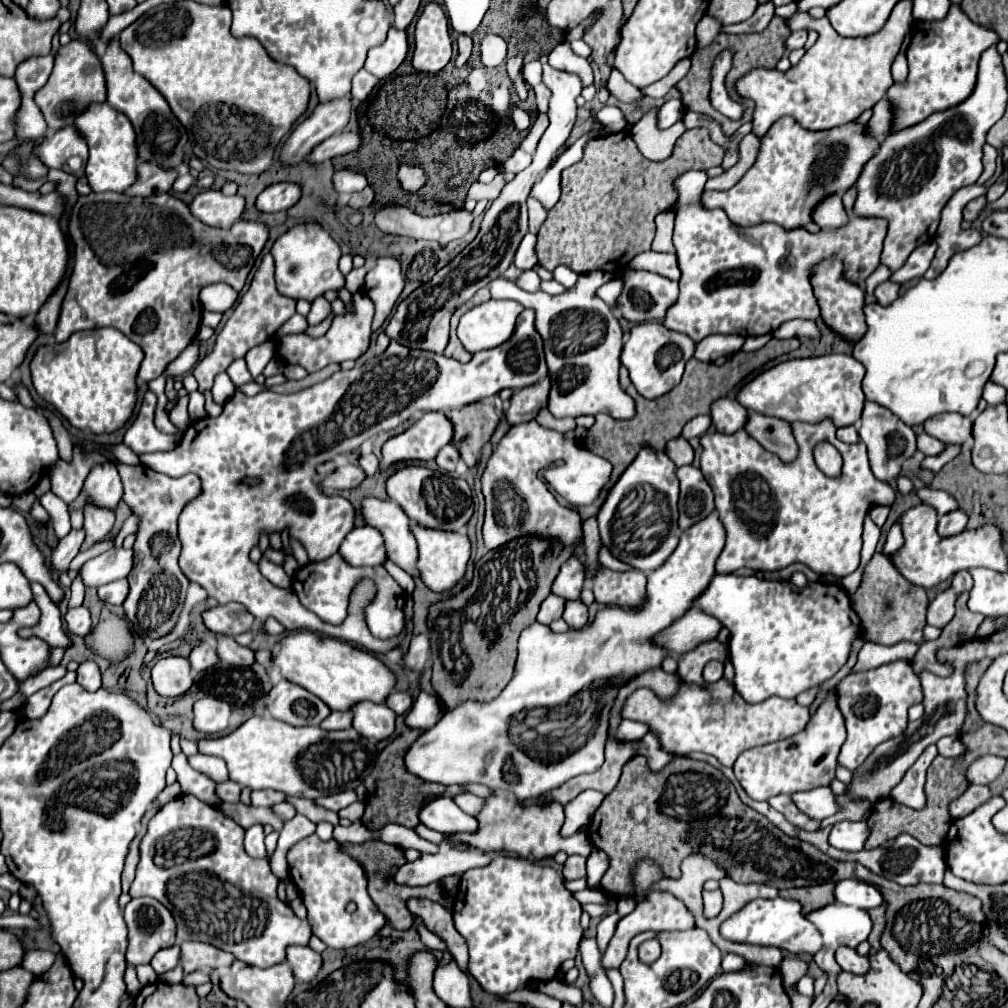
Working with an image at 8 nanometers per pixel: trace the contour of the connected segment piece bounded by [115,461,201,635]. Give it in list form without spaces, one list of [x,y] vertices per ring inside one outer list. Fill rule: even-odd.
[[[117,463],[115,467],[123,481],[123,501],[129,505],[131,513],[139,517],[139,527],[135,531],[135,559],[133,569],[129,573],[129,595],[123,603],[125,617],[131,623],[131,629],[137,635],[147,635],[167,623],[175,611],[175,607],[183,605],[185,591],[189,579],[179,569],[179,551],[181,543],[177,539],[177,517],[183,507],[199,497],[201,481],[197,475],[183,475],[183,477],[167,477],[143,465],[125,465]]]

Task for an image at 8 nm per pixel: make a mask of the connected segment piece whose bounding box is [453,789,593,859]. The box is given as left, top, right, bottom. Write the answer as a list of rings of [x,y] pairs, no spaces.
[[[497,791],[495,795],[487,799],[487,805],[483,811],[477,815],[479,821],[479,831],[473,835],[455,835],[455,841],[461,841],[469,847],[475,847],[483,853],[491,851],[515,851],[523,857],[533,857],[533,859],[545,859],[555,855],[557,851],[565,851],[567,855],[581,855],[587,857],[589,851],[593,849],[593,843],[585,833],[575,833],[567,839],[559,835],[559,829],[563,825],[563,805],[561,803],[551,803],[547,807],[519,807],[517,799],[513,793],[507,791]]]

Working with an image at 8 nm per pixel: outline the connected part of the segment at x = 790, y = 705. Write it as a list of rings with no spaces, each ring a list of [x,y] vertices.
[[[721,679],[719,683],[709,683],[705,689],[683,681],[679,693],[671,701],[661,701],[651,689],[639,689],[627,699],[623,717],[649,723],[667,753],[689,755],[693,751],[703,751],[715,755],[721,765],[733,767],[743,751],[799,733],[809,721],[809,709],[797,705],[793,699],[781,697],[769,697],[763,703],[749,705],[735,693],[727,679]]]

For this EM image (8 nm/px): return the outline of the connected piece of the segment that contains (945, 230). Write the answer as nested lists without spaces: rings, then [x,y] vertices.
[[[971,185],[971,187],[963,187],[959,189],[949,201],[947,201],[947,207],[943,209],[943,215],[941,215],[941,223],[939,223],[939,229],[937,229],[937,253],[935,253],[935,259],[929,267],[929,271],[925,273],[927,279],[933,279],[937,277],[949,263],[949,259],[961,251],[961,249],[969,249],[973,245],[977,245],[981,239],[983,239],[983,233],[977,231],[977,229],[963,229],[961,227],[961,211],[963,207],[979,197],[979,195],[985,195],[987,193],[987,185]]]

